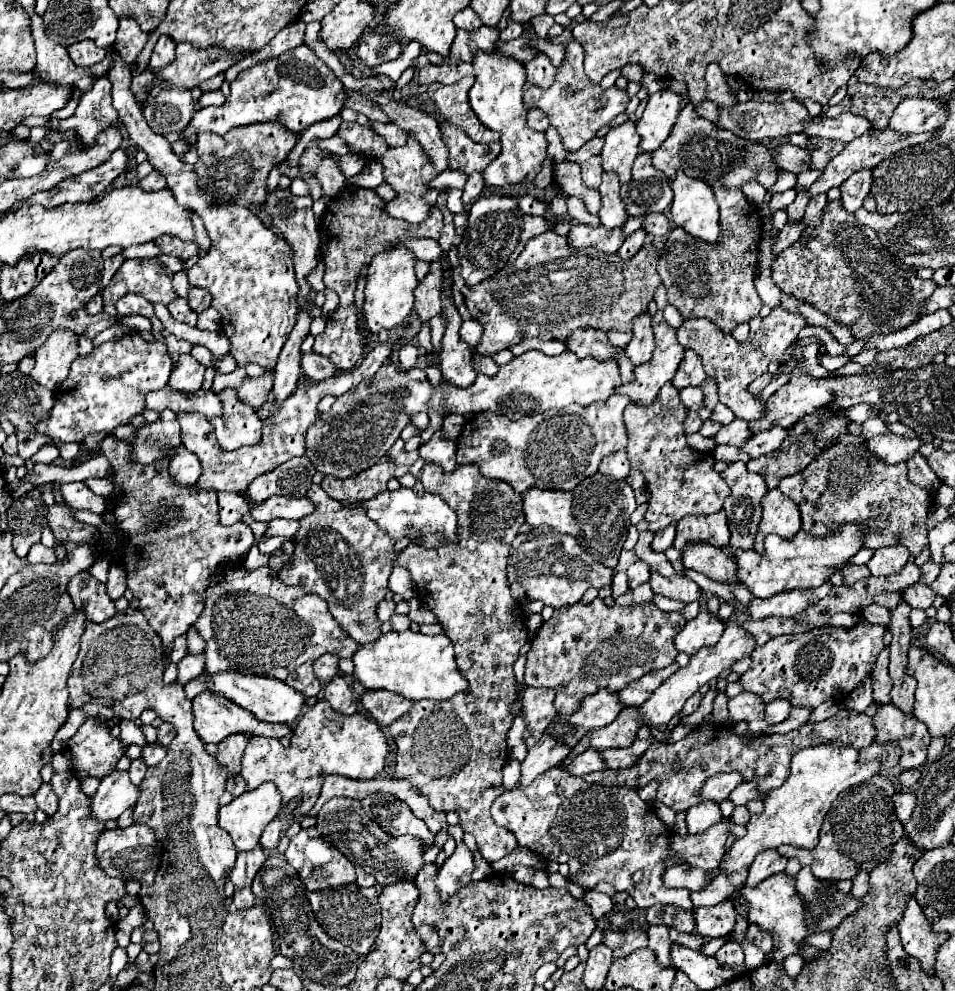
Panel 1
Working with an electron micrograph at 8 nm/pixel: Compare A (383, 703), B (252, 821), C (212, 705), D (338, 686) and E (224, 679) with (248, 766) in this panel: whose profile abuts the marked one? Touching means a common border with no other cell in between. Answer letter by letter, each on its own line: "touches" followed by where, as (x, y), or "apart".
A: touches (373, 719)
B: touches (273, 784)
C: touches (267, 736)
D: touches (331, 706)
E: touches (299, 717)

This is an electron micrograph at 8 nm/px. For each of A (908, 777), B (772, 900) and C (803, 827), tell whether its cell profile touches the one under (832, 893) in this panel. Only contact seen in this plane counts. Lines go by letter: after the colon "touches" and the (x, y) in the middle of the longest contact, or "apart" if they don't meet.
A: apart
B: touches (801, 901)
C: apart

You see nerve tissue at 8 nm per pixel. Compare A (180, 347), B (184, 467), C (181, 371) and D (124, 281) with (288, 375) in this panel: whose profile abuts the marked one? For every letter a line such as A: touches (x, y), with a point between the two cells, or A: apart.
A: apart
B: apart
C: apart
D: apart

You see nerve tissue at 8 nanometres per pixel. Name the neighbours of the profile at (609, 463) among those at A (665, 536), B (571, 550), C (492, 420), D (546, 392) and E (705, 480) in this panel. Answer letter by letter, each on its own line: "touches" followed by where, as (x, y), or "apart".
A: apart
B: apart
C: touches (607, 455)
D: apart
E: touches (628, 458)

